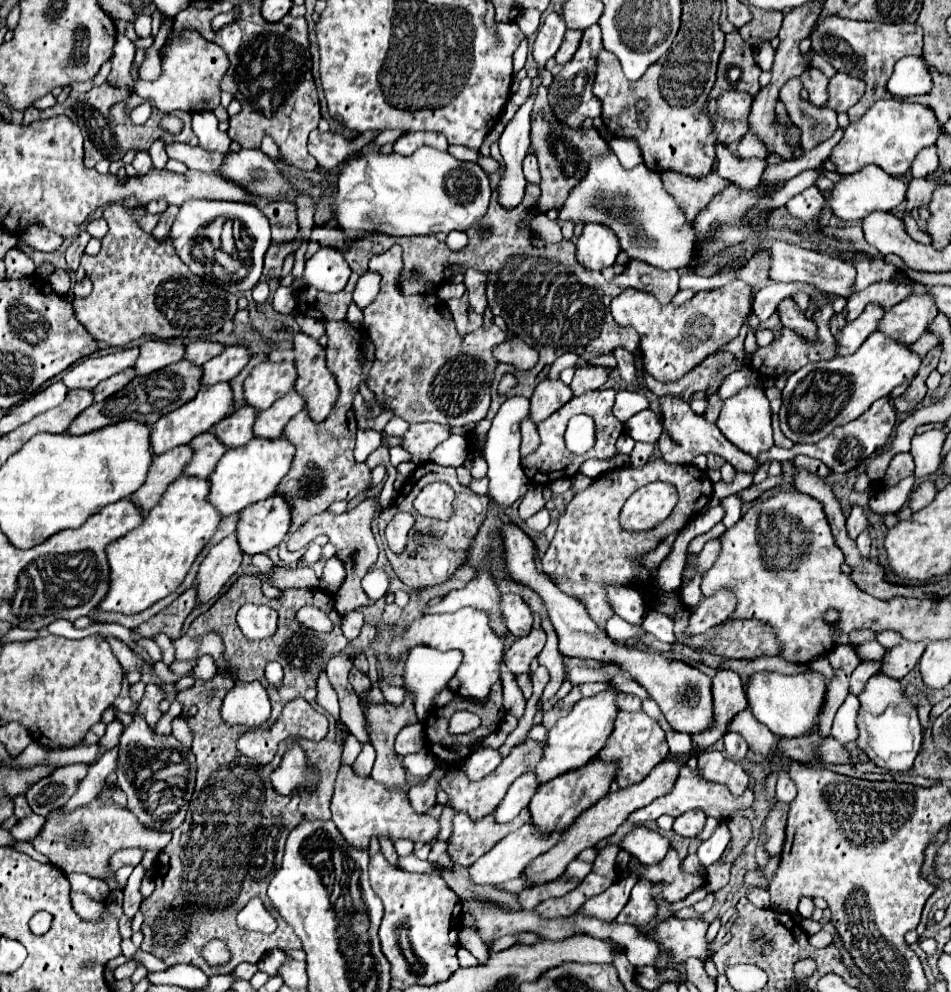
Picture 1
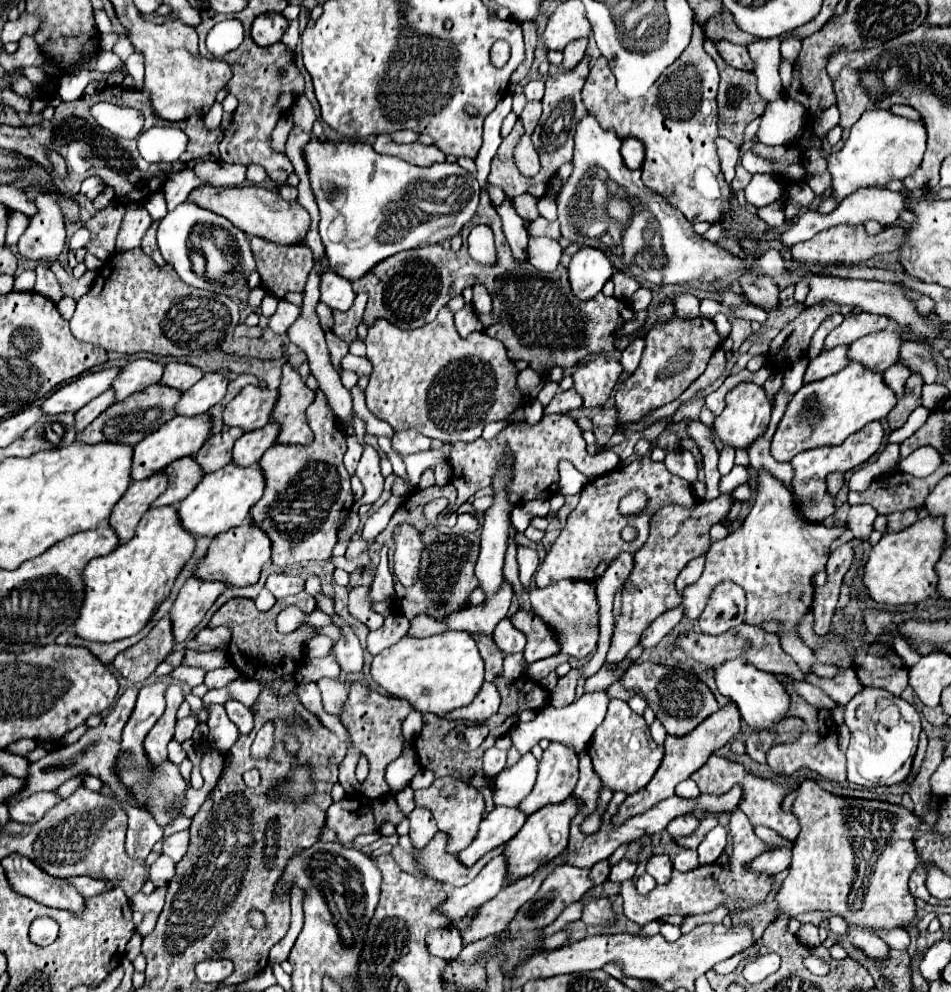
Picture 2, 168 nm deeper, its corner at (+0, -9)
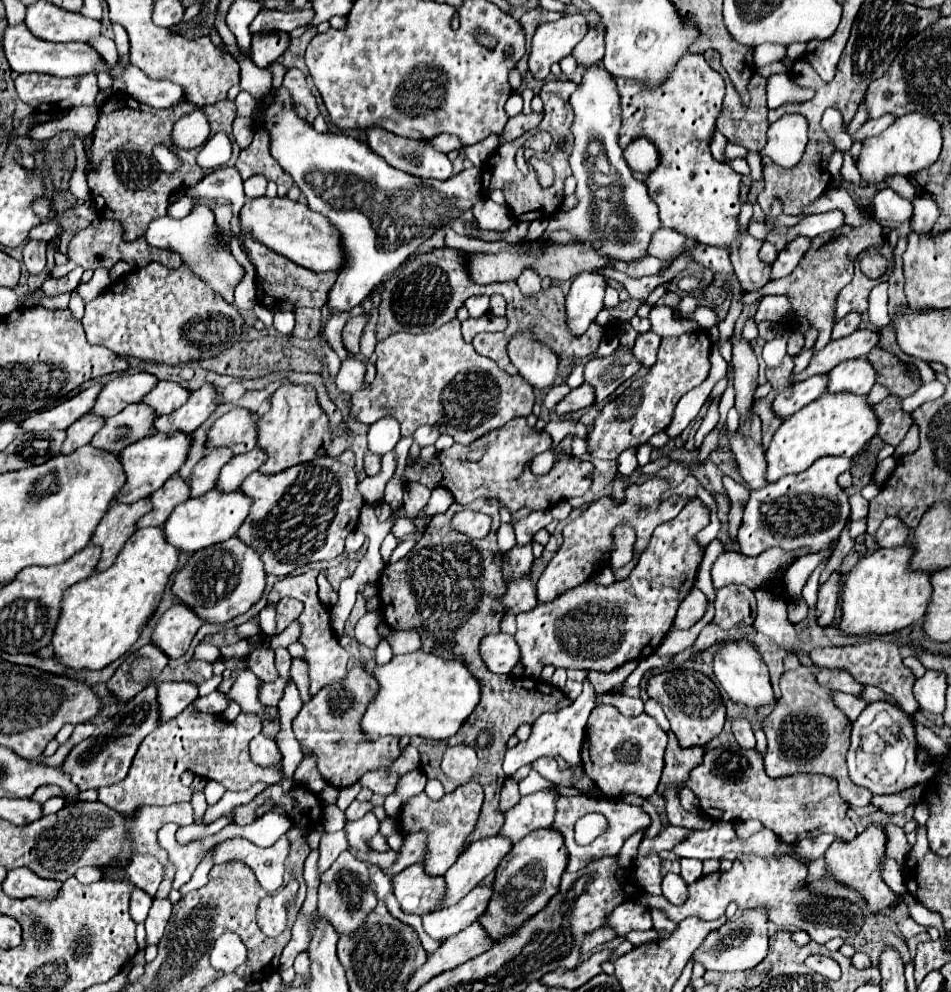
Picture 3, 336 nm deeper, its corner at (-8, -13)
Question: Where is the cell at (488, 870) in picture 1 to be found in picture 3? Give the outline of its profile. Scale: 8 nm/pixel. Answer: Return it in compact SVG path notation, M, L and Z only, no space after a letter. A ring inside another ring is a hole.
M476 887L472 893L464 897L464 901L458 901L456 905L440 911L426 913L422 917L424 931L434 941L446 941L448 937L460 933L468 925L472 925L486 909L488 901L492 897L492 887Z

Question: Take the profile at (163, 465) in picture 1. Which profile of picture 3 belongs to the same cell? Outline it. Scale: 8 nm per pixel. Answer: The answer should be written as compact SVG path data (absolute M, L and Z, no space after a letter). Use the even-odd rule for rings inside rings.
M140 499L132 505L122 505L122 503L110 505L90 541L92 545L98 545L102 549L96 571L106 571L114 563L124 543L136 531L136 521L144 513L150 513L148 509L150 509L150 499Z

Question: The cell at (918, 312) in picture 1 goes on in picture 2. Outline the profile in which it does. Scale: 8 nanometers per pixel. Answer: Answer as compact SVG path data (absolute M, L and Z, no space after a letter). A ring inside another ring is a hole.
M882 329L880 333L870 333L868 337L860 337L850 345L848 357L850 361L860 361L874 371L886 371L890 365L900 359L902 333L892 329Z

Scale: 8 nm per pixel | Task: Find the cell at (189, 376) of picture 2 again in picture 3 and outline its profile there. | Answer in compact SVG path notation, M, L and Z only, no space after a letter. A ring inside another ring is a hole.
M160 381L144 399L142 403L148 405L156 417L162 417L162 415L168 415L172 411L176 411L178 407L182 407L186 401L188 401L190 393L180 387L178 383L172 383L172 381Z

